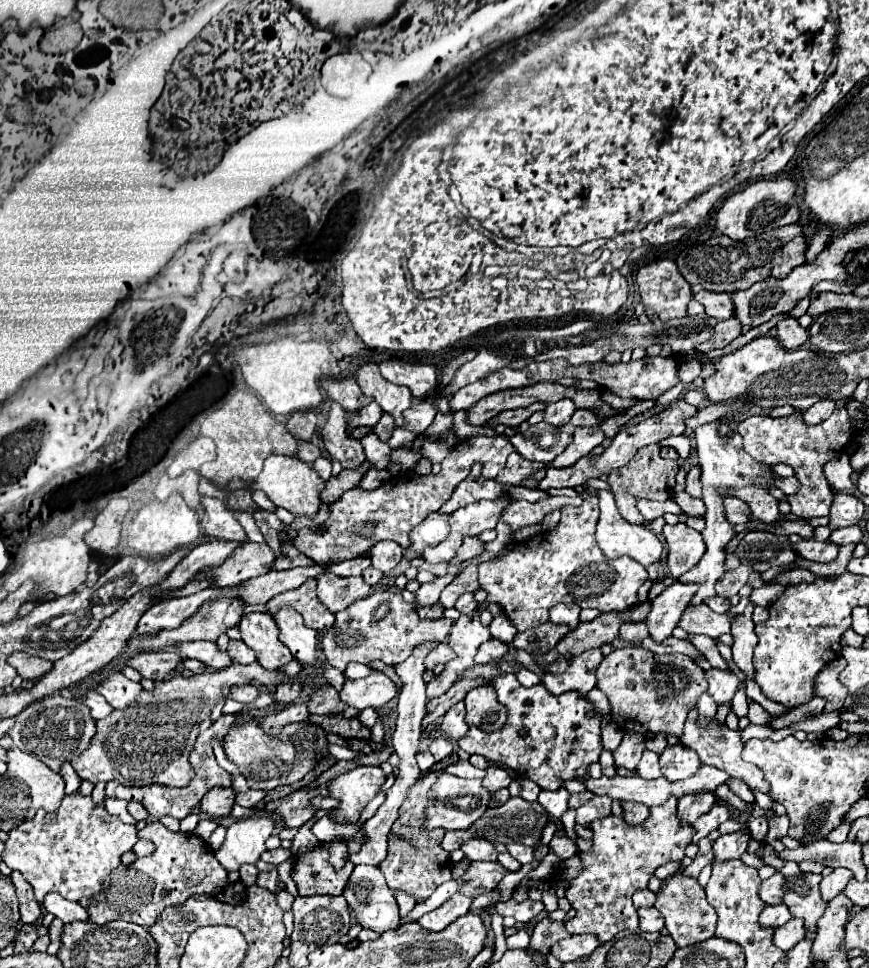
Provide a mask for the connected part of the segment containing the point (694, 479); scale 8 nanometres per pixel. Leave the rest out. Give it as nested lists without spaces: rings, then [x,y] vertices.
[[[693,465],[693,469],[687,473],[685,491],[693,497],[701,497],[701,493],[699,493],[699,467],[697,465]]]

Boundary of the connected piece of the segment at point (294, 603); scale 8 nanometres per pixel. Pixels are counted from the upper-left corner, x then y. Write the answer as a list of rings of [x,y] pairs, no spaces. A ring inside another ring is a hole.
[[[307,581],[307,585],[301,585],[299,589],[279,593],[271,601],[265,603],[265,611],[269,615],[275,615],[283,607],[293,607],[301,613],[305,619],[305,625],[315,631],[327,631],[335,623],[335,615],[319,601],[315,591],[317,581]]]

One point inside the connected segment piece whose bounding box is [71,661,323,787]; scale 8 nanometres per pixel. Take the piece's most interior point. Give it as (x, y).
(150, 741)

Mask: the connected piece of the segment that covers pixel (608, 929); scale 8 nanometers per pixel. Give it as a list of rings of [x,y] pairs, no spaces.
[[[671,797],[667,803],[659,807],[651,807],[651,815],[641,825],[629,825],[623,817],[603,817],[591,823],[593,831],[593,849],[581,851],[583,871],[575,881],[571,881],[565,897],[577,911],[573,921],[567,921],[567,931],[571,935],[591,933],[607,943],[615,937],[615,933],[623,929],[639,929],[639,915],[633,907],[633,893],[639,889],[647,889],[653,871],[665,863],[681,861],[685,857],[685,847],[691,843],[695,829],[691,825],[683,825],[677,819],[677,799]]]

